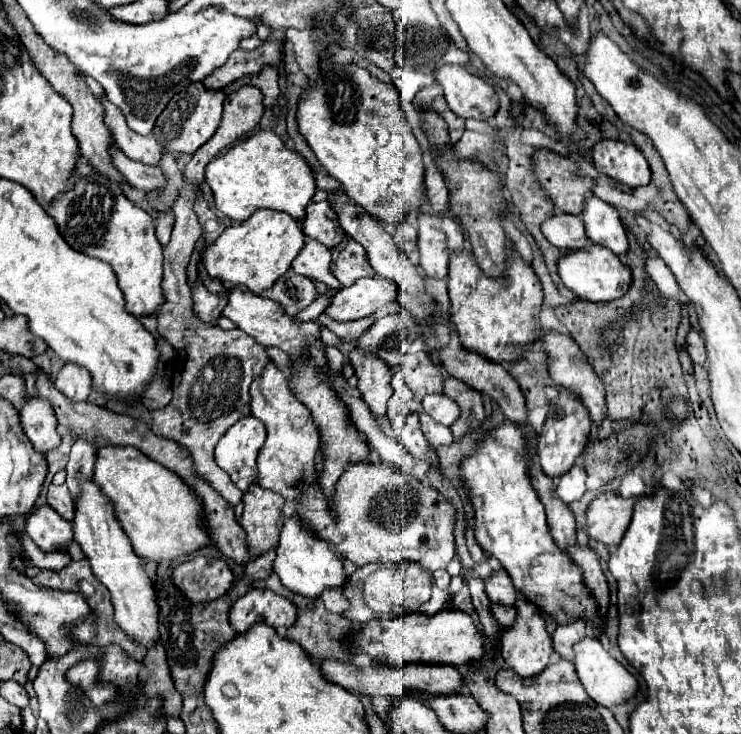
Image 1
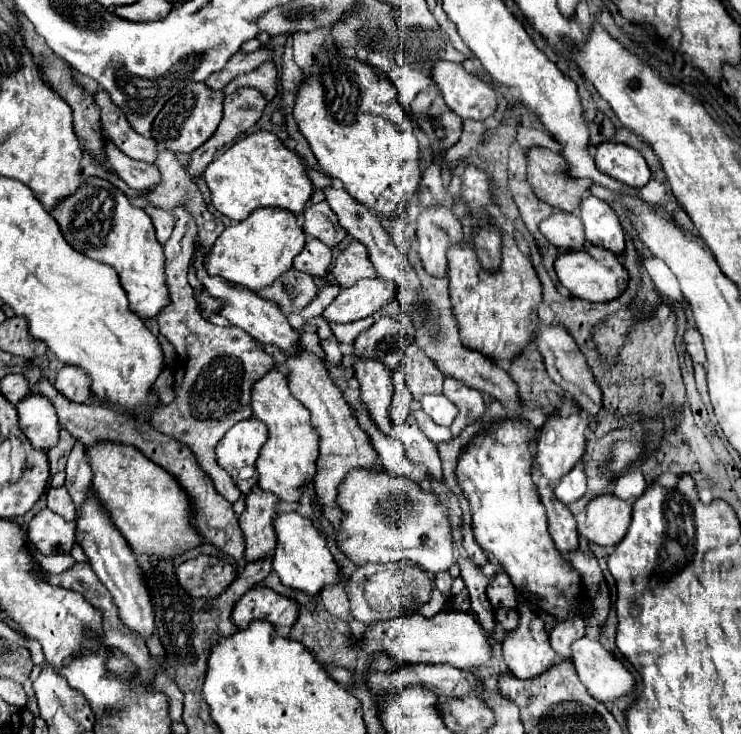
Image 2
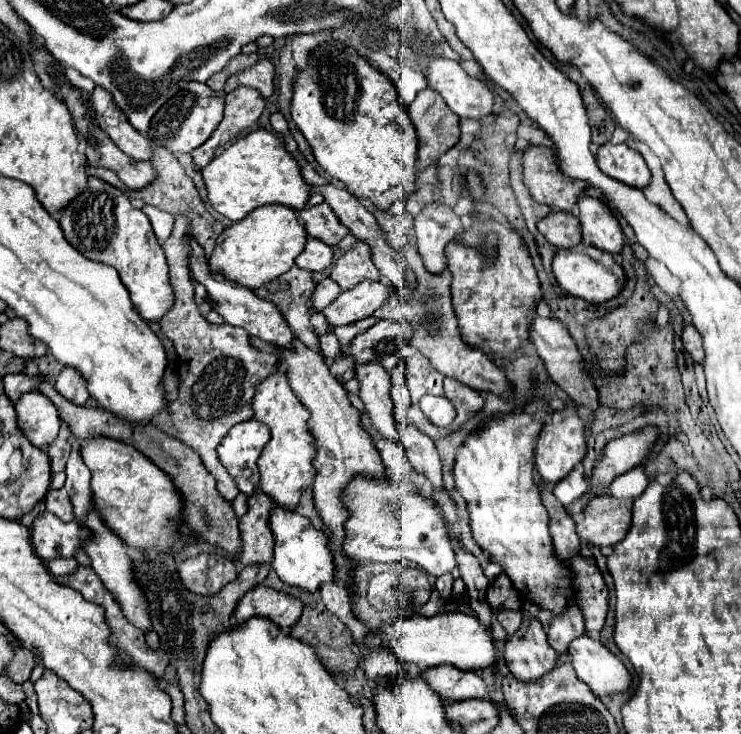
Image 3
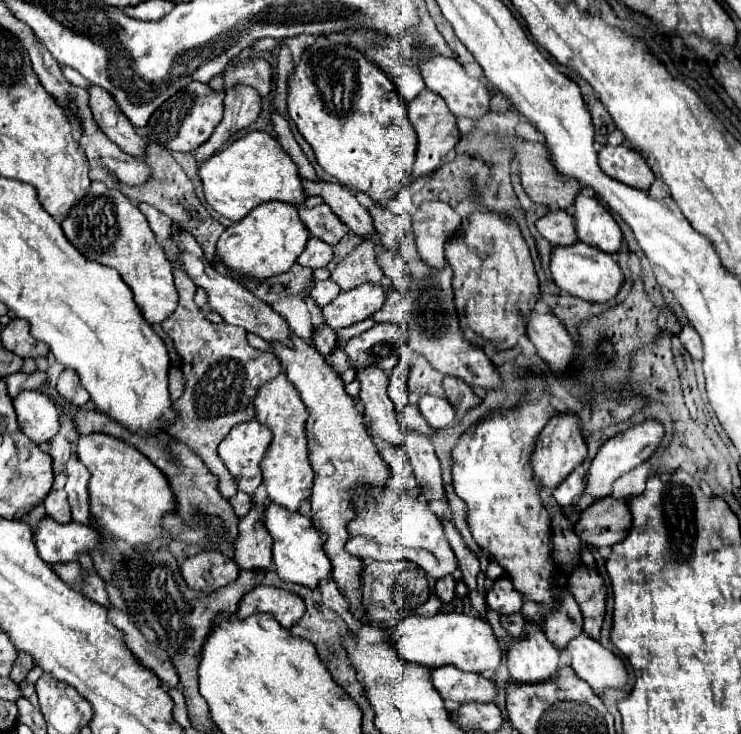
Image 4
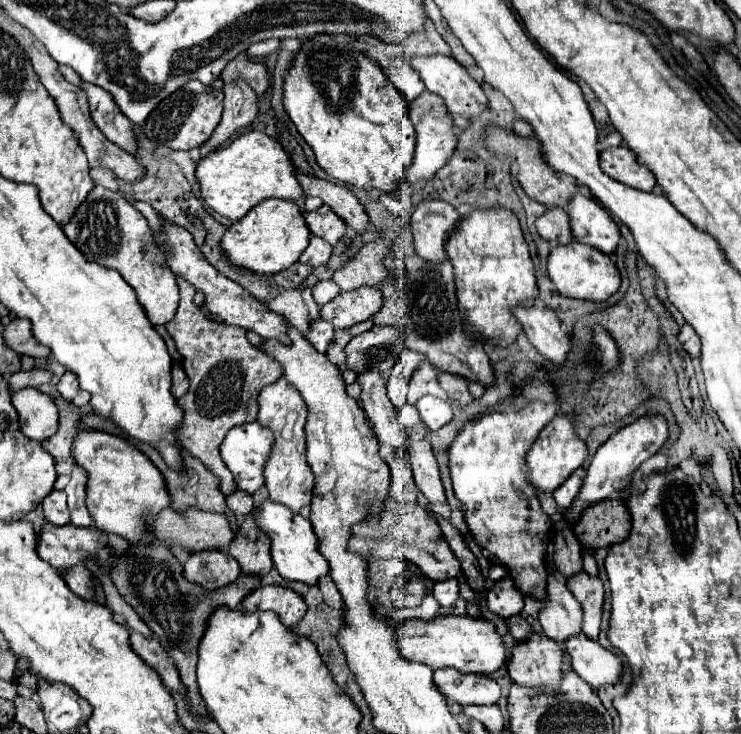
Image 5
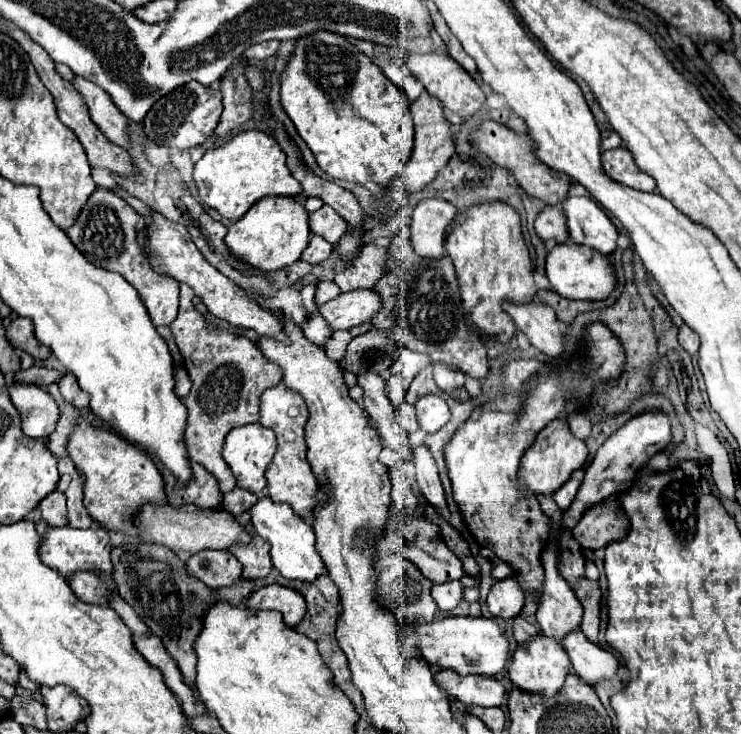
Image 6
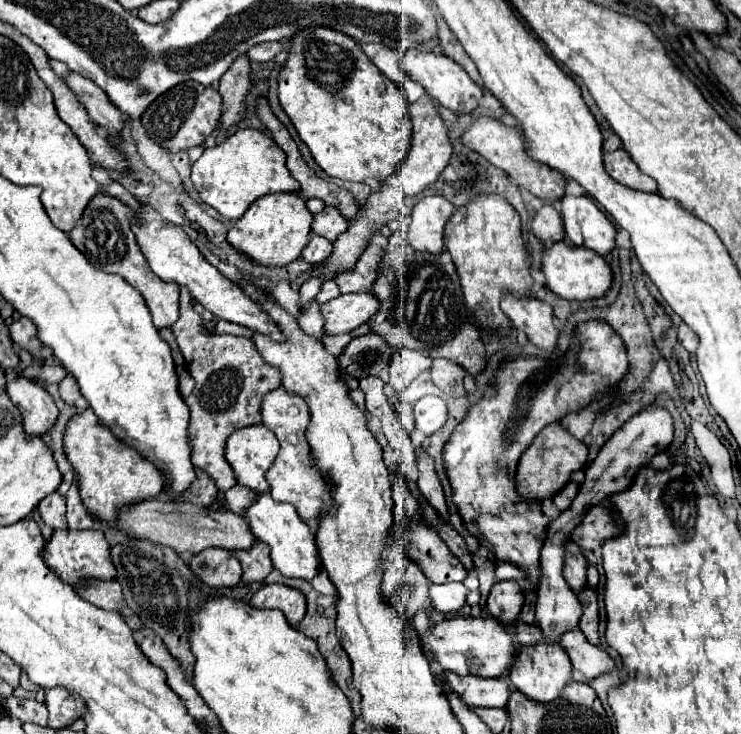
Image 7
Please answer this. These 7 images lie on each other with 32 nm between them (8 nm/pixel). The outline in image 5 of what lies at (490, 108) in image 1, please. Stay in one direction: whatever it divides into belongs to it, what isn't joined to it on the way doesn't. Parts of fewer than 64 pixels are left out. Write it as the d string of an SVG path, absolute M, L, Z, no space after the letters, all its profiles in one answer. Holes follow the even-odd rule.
M444 54L412 56L410 58L410 66L412 66L414 72L418 72L418 76L422 78L426 90L432 92L432 94L438 94L444 100L448 112L456 112L456 114L462 114L464 118L472 118L472 116L480 114L484 110L486 94L484 94L482 86L454 58L444 56Z

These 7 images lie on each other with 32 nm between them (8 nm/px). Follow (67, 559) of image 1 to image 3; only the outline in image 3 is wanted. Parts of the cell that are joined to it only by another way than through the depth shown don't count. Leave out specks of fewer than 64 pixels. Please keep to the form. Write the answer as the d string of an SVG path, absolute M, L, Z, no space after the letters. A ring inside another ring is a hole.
M74 558L72 560L50 560L50 562L46 562L46 566L56 576L72 576L78 568L78 562Z

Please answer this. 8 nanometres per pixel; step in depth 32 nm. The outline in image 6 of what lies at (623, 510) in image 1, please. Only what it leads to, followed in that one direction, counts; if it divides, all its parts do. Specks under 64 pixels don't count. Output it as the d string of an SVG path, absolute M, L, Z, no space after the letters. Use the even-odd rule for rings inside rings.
M614 498L596 504L584 512L580 524L572 530L574 540L586 550L604 548L612 540L620 540L628 530L628 520L622 516Z

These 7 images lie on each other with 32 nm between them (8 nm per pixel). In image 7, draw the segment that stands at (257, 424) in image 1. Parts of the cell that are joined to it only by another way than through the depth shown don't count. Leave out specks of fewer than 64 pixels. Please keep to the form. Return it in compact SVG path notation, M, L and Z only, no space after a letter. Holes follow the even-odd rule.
M248 426L228 438L226 458L232 464L236 482L248 486L256 494L266 492L266 472L272 468L280 444L266 426Z

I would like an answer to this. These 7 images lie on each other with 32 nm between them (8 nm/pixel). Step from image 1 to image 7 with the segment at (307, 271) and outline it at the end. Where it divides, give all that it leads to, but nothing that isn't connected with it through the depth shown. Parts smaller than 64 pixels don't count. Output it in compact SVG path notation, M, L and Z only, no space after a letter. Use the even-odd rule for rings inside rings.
M312 234L310 242L306 244L306 248L302 250L302 258L310 264L320 264L324 262L332 252L332 242L326 240L324 236L318 236L318 234Z

